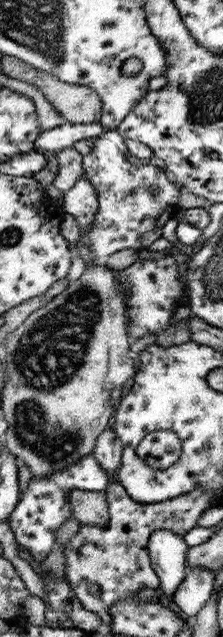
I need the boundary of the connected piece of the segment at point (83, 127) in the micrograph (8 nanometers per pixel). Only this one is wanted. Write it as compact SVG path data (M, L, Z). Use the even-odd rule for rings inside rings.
M62 116L62 124L56 129L50 131L41 131L37 141L35 141L34 151L42 153L47 151L60 151L67 147L72 147L76 141L86 139L87 137L95 138L97 135L108 133L113 129L104 128L100 123L90 124L72 124L66 121Z

